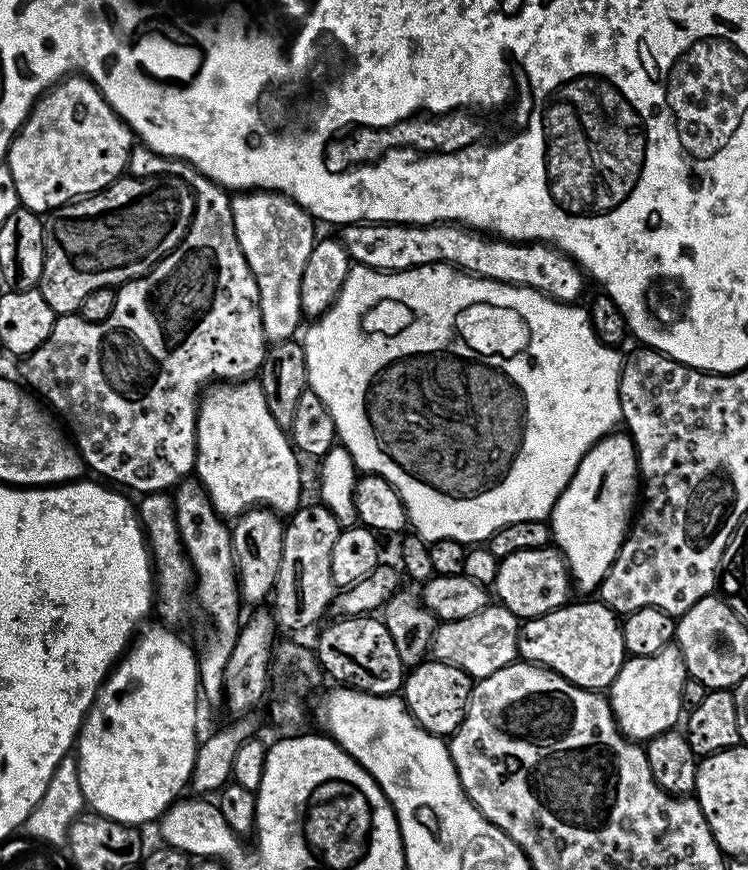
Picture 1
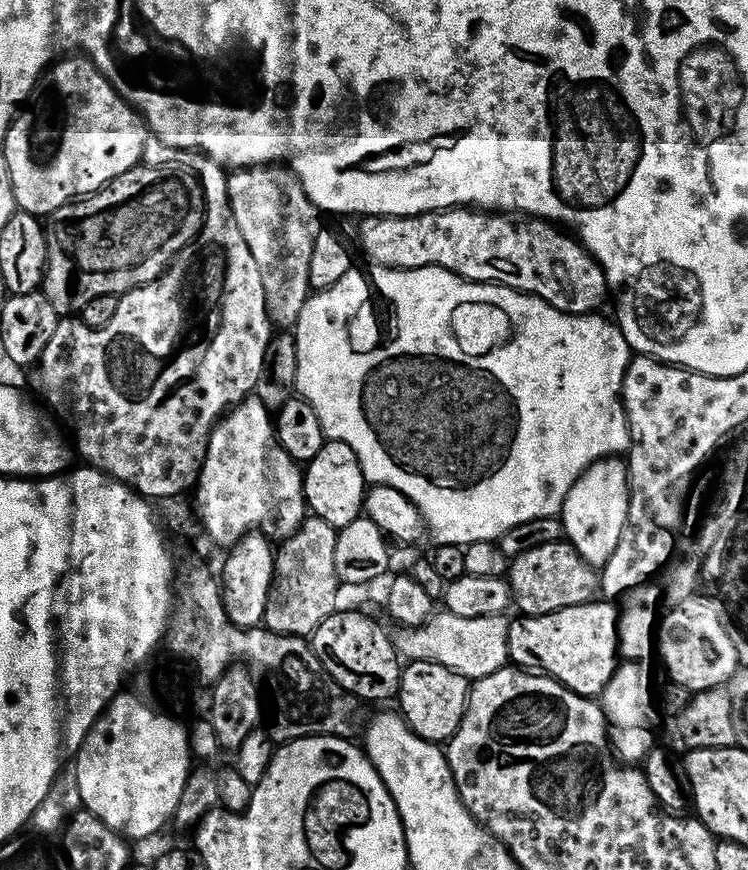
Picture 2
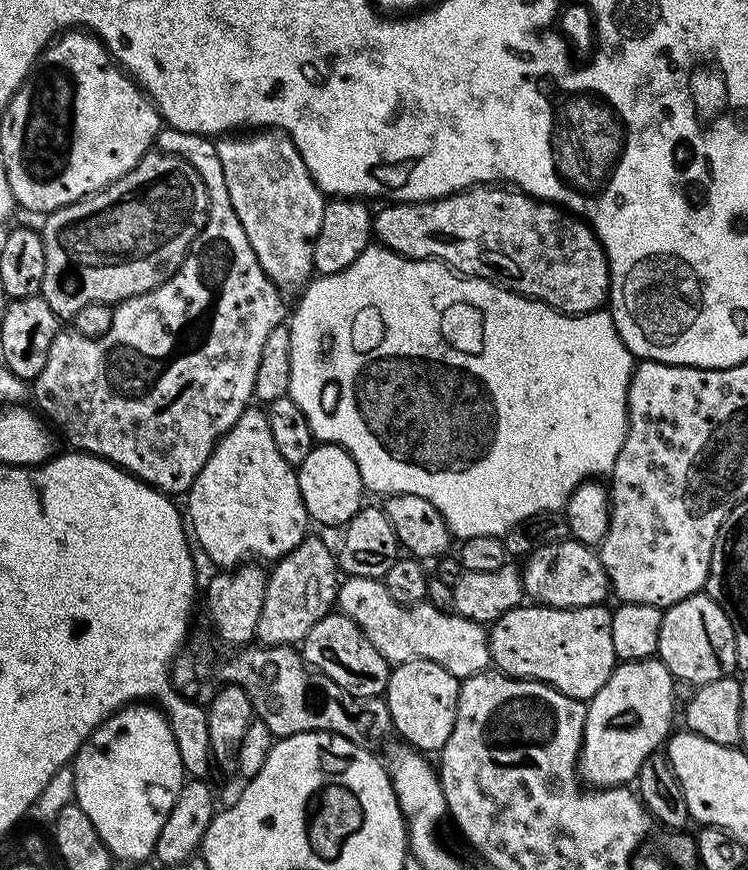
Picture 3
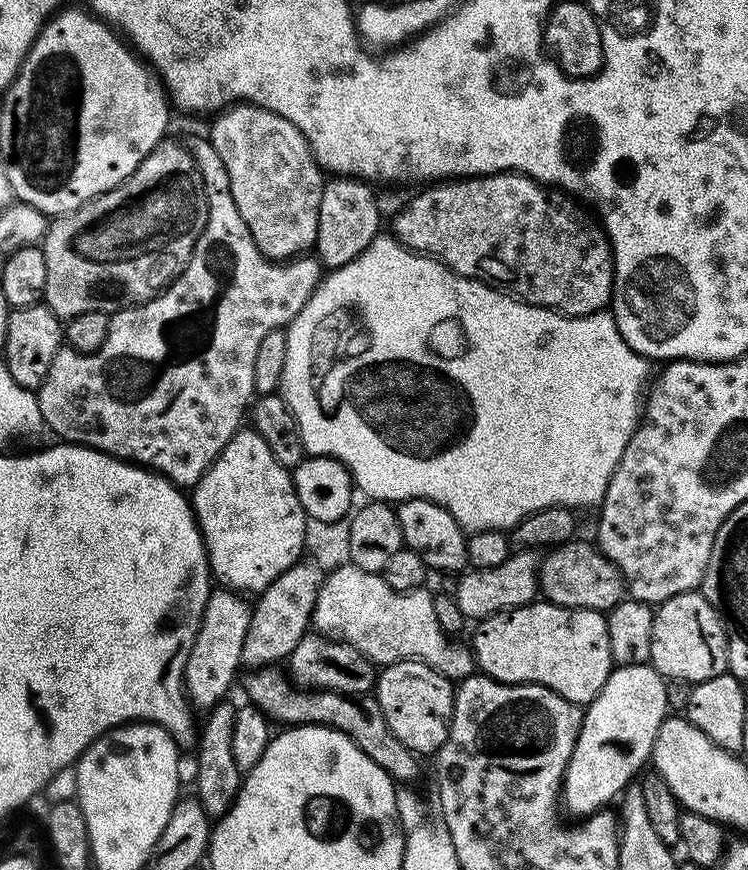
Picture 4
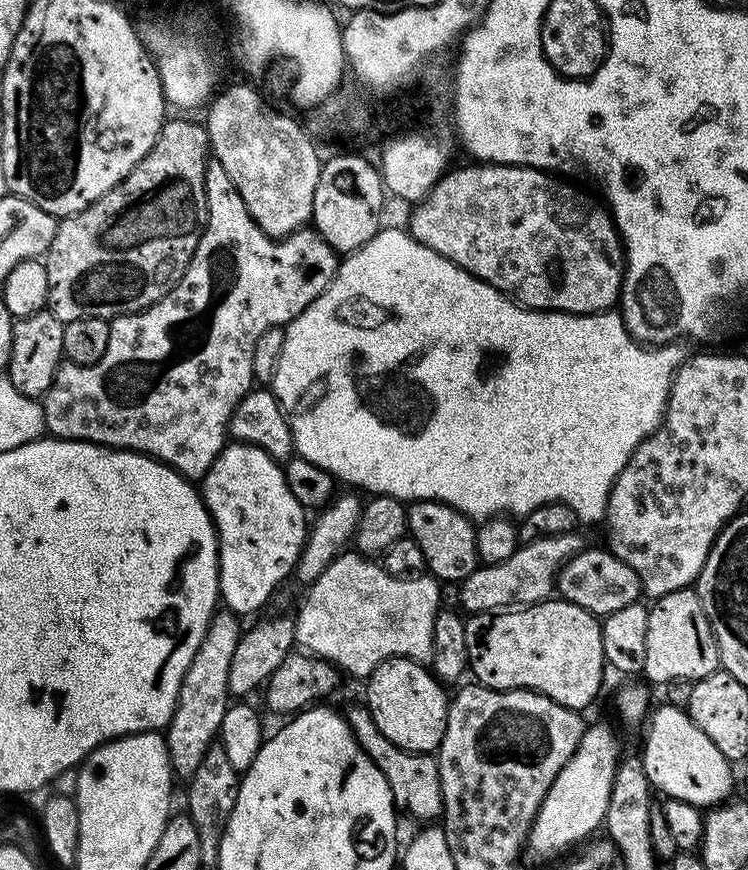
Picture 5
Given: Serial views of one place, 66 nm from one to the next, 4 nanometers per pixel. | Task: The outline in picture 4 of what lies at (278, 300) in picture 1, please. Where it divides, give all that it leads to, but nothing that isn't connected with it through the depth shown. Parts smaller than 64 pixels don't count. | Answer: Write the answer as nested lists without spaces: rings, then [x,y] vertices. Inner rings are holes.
[[[247,102],[229,105],[213,120],[215,121],[208,130],[209,140],[225,163],[234,204],[242,215],[242,220],[246,222],[255,244],[265,257],[277,262],[293,259],[309,251],[317,238],[318,209],[324,188],[324,174],[313,158],[305,136],[288,119]]]

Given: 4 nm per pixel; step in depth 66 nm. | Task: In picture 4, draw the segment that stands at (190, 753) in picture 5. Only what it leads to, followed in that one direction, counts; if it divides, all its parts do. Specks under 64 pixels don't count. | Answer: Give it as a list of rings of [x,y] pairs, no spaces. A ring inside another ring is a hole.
[[[213,589],[200,620],[199,633],[184,667],[183,689],[193,709],[211,710],[225,699],[232,688],[236,670],[241,667],[242,645],[252,617],[251,605],[245,597],[231,589]]]

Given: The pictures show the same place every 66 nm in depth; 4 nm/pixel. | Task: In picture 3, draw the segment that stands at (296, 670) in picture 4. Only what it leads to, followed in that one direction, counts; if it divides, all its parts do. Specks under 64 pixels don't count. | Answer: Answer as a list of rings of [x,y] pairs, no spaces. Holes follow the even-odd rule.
[[[339,610],[329,612],[312,627],[310,634],[306,634],[302,641],[302,655],[309,668],[338,682],[338,686],[351,696],[370,698],[384,696],[388,691],[388,679],[392,673],[390,661],[377,650],[374,642],[370,642],[370,638],[366,638],[363,630]]]

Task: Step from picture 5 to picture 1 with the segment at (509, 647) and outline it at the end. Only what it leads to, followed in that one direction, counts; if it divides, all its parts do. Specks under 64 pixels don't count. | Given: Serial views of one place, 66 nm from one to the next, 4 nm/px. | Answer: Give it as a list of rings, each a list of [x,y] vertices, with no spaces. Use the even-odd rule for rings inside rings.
[[[599,599],[584,600],[581,604],[569,602],[553,612],[523,621],[518,652],[525,661],[549,668],[574,686],[604,690],[614,683],[626,659],[624,636],[618,636],[621,627],[617,613]]]

